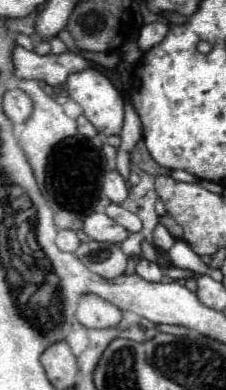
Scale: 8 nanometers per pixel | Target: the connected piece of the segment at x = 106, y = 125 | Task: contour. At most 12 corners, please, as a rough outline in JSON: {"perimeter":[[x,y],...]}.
{"perimeter":[[96,68],[66,80],[100,134],[120,134],[124,102]]}

